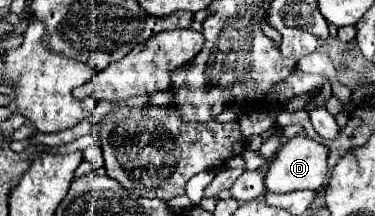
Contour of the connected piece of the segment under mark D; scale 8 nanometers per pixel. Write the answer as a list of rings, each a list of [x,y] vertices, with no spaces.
[[[294,136],[288,138],[274,160],[270,162],[268,176],[266,176],[266,188],[268,192],[294,192],[294,190],[314,190],[326,186],[326,170],[328,170],[328,154],[330,148],[320,144],[318,140],[312,140],[308,136]]]

